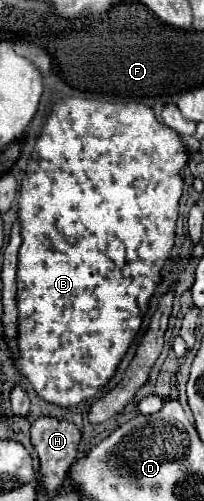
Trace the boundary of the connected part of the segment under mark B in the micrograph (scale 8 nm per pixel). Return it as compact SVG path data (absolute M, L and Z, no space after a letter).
M62 97L54 103L52 113L36 141L34 153L28 159L26 175L20 185L20 201L18 201L22 245L18 249L18 271L16 271L16 283L18 283L16 301L20 311L18 315L20 359L16 361L16 369L44 401L60 407L74 407L86 399L92 399L110 381L110 377L114 377L122 357L126 355L130 343L140 331L142 317L148 311L148 301L160 283L160 269L174 245L178 201L182 197L182 185L184 185L180 173L186 161L188 161L186 143L180 139L180 135L174 129L158 121L154 111L144 103L102 103L82 97Z

